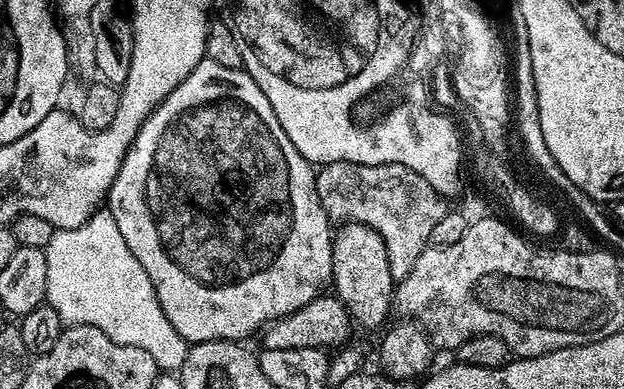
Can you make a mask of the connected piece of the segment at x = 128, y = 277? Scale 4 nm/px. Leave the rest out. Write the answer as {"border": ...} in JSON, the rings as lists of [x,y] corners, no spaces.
{"border":[[[106,210],[95,212],[82,226],[77,228],[61,228],[53,231],[46,254],[46,303],[54,306],[64,319],[65,325],[85,324],[94,326],[119,344],[138,346],[154,358],[157,369],[165,373],[175,373],[186,362],[186,354],[190,347],[188,341],[170,326],[170,318],[162,314],[162,306],[158,302],[158,294],[146,274],[142,270],[142,262],[130,254],[130,246],[126,246],[126,238],[118,231],[118,222]]]}

